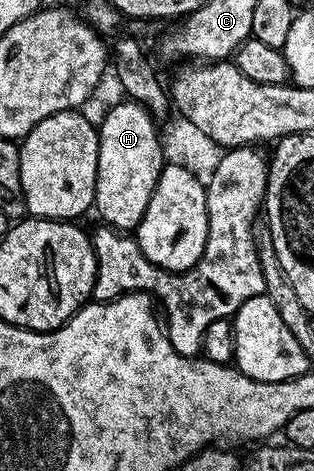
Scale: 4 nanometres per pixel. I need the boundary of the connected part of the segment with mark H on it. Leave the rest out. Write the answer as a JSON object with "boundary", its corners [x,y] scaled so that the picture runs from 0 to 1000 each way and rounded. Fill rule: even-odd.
{"boundary":[[[389,214],[341,246],[328,253],[328,263],[312,263],[309,276],[315,282],[315,331],[309,333],[309,393],[303,395],[303,437],[299,446],[315,448],[315,456],[331,476],[347,482],[366,484],[382,495],[427,493],[430,484],[443,480],[449,461],[462,461],[462,444],[475,444],[475,418],[487,418],[487,401],[500,393],[500,376],[519,365],[525,340],[519,333],[519,306],[513,301],[513,278],[500,268],[494,272],[497,255],[468,238],[446,219],[424,219],[414,214]]]}

